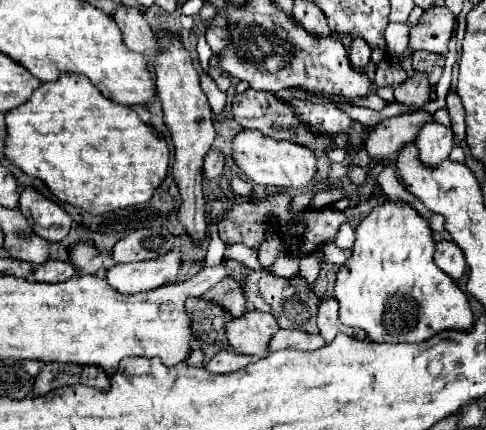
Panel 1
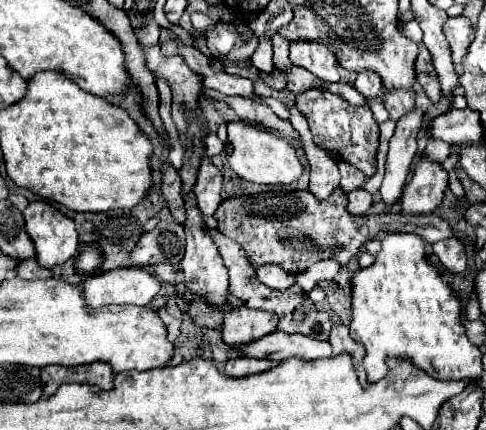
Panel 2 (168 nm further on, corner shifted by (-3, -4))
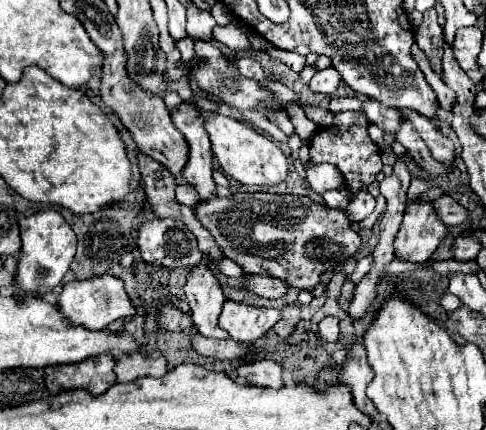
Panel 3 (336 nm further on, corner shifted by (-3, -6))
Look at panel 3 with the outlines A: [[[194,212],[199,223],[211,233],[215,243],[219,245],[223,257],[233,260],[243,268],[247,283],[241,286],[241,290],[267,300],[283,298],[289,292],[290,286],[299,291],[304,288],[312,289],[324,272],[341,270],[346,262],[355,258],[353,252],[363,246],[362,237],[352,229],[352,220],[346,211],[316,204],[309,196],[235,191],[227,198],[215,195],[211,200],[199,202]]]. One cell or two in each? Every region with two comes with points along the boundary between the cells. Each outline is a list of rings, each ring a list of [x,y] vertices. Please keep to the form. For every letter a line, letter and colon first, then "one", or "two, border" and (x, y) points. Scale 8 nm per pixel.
A: two, border (245, 274), (272, 275), (275, 278), (282, 279), (289, 286)

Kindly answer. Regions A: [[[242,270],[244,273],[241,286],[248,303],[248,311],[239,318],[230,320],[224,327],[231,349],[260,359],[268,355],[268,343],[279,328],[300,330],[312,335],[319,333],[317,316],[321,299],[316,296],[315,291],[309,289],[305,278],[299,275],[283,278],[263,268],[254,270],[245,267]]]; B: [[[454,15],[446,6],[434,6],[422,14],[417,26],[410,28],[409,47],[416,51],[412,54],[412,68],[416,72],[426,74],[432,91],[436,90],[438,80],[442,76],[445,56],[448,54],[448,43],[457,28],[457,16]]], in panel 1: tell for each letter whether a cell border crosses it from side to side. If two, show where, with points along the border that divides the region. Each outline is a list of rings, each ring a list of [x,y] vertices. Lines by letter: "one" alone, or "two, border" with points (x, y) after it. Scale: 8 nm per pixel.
A: two, border (248, 308), (270, 313), (279, 327)
B: two, border (416, 52), (435, 52), (444, 57)

